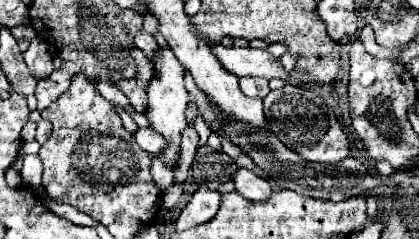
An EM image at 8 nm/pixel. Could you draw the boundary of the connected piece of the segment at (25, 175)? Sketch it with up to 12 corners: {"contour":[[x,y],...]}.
{"contour":[[23,156],[21,180],[29,188],[41,186],[39,156]]}

